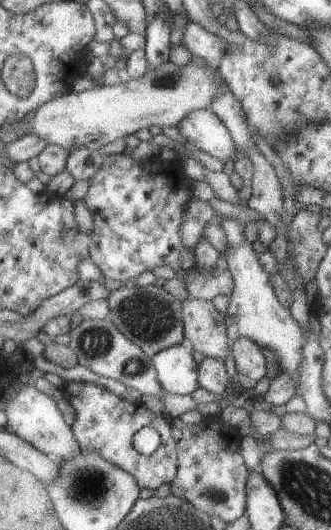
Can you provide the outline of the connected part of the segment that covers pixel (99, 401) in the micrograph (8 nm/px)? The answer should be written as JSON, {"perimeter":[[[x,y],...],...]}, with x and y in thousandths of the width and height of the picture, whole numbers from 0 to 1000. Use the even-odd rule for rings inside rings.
{"perimeter":[[[215,719],[193,726],[199,753],[227,774],[218,809],[245,849],[296,851],[308,862],[405,896],[423,921],[471,925],[495,911],[526,909],[541,889],[541,853],[520,821],[520,789],[508,781],[495,775],[465,779],[426,758],[393,758],[290,725]],[[441,802],[462,804],[489,817],[489,840],[453,860],[423,857],[405,843],[405,821]]]}

